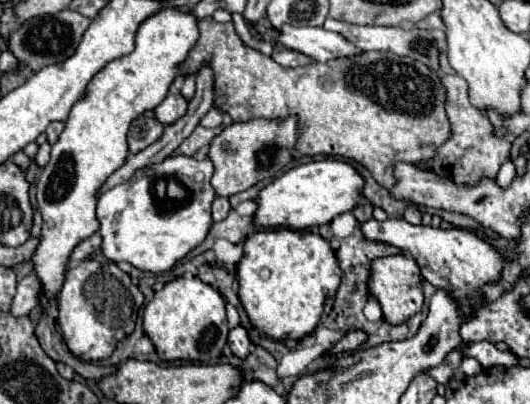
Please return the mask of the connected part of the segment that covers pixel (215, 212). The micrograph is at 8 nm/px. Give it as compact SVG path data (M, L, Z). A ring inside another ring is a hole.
M216 197L214 203L212 203L212 219L214 221L222 221L222 219L226 219L228 211L230 211L228 199L226 197Z

